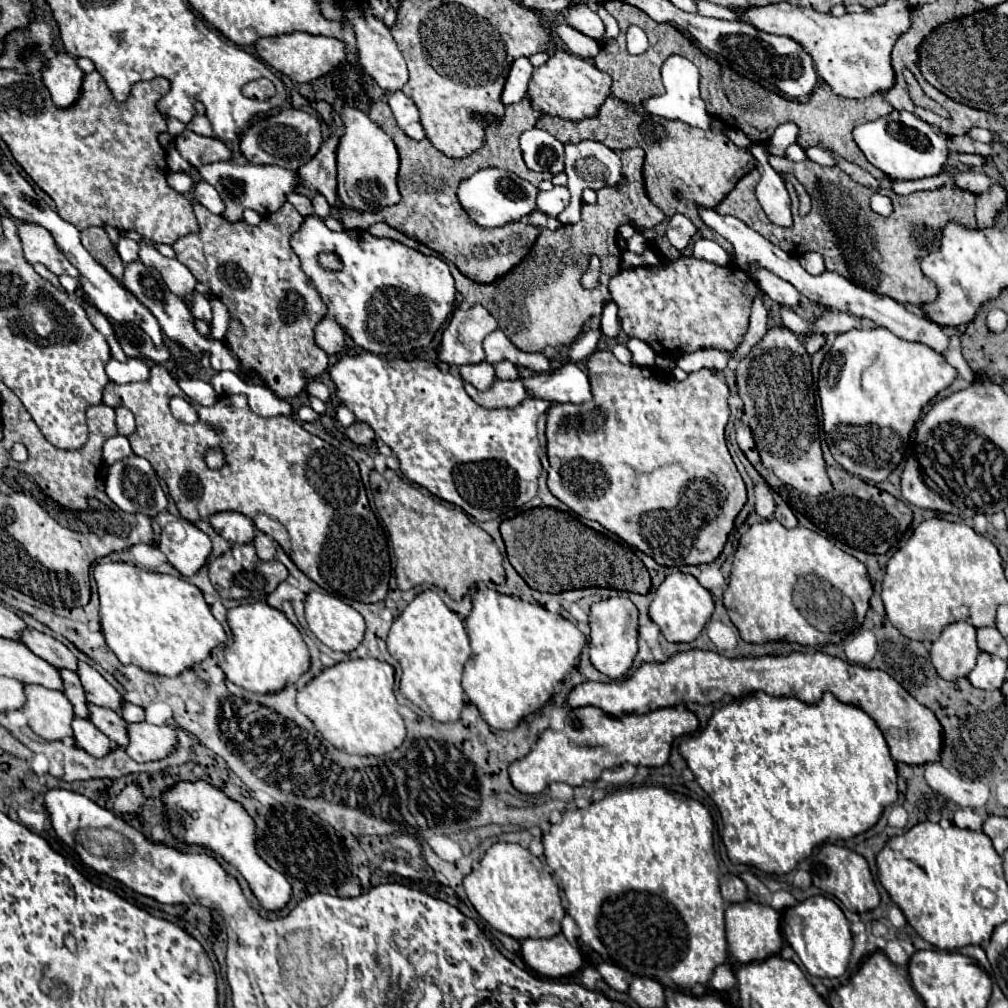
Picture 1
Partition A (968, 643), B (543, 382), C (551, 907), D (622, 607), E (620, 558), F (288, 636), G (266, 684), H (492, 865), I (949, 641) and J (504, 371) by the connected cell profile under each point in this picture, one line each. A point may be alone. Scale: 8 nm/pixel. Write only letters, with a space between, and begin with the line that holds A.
A I
B
C H
D
E
F G
J

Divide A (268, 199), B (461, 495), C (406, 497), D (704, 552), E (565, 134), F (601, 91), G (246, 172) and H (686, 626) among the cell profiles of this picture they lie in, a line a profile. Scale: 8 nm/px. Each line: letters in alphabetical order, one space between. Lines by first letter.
A G
B
C
D
E
F
H

